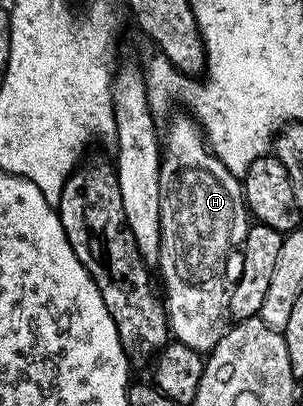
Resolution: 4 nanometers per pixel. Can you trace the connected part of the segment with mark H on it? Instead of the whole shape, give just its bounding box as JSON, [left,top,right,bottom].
[158,114,251,354]

